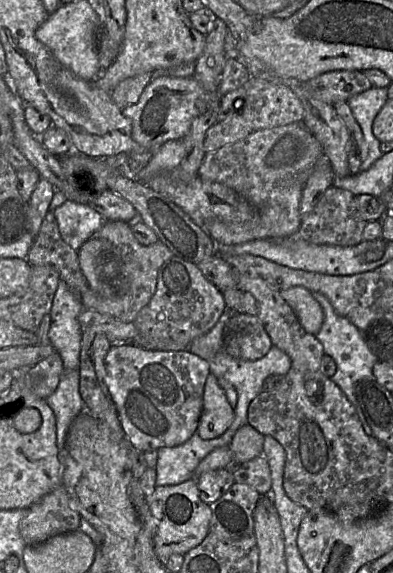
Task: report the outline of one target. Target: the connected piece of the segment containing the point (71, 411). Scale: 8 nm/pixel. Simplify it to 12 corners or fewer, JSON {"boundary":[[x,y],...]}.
{"boundary":[[79,368],[64,371],[46,399],[56,417],[60,462],[73,419],[85,410]]}

